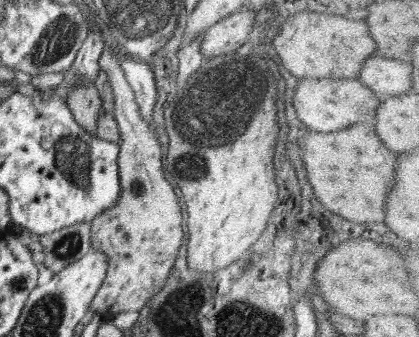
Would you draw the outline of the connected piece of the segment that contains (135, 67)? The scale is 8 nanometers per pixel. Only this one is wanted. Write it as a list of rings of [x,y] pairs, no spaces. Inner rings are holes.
[[[128,57],[126,59],[117,59],[122,67],[122,70],[126,74],[127,81],[130,83],[132,90],[135,94],[135,101],[138,103],[141,117],[152,127],[152,131],[156,132],[153,126],[152,110],[156,106],[156,99],[158,98],[158,92],[156,91],[156,80],[154,80],[154,74],[150,70],[149,65],[144,61],[138,61]]]

